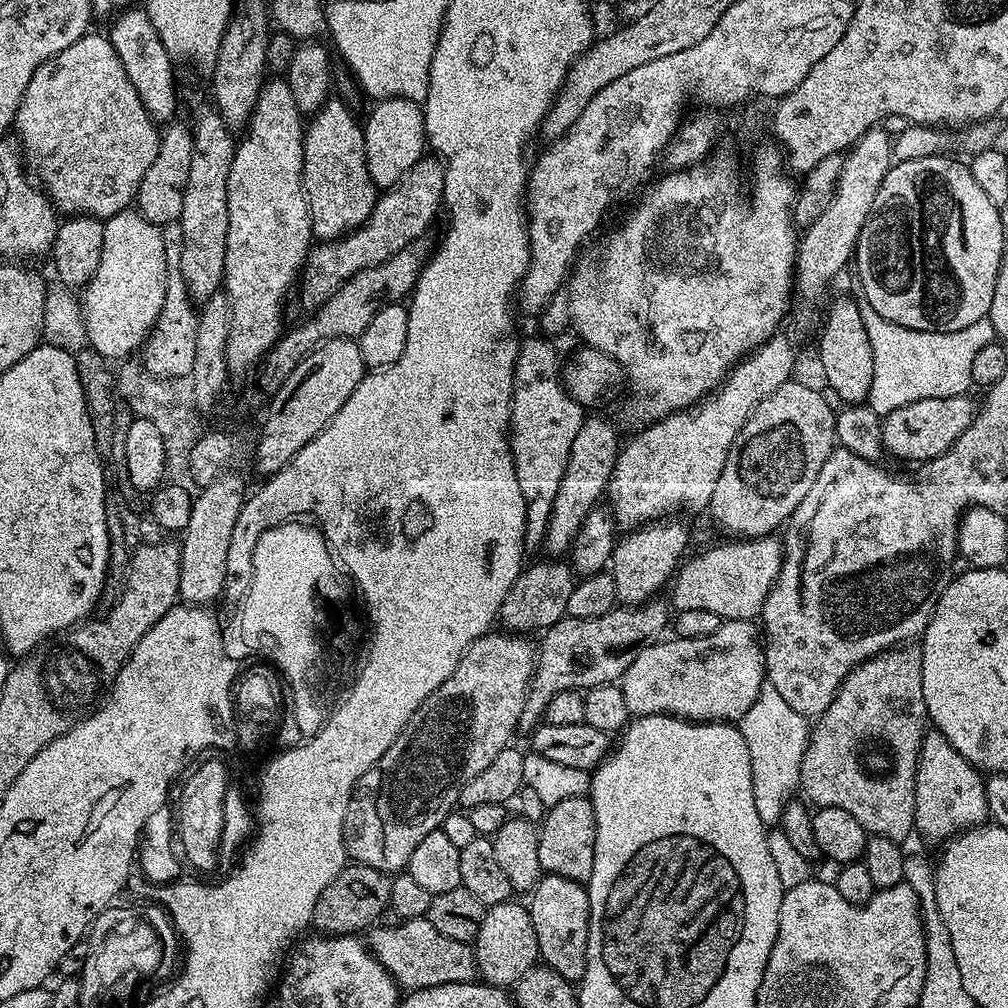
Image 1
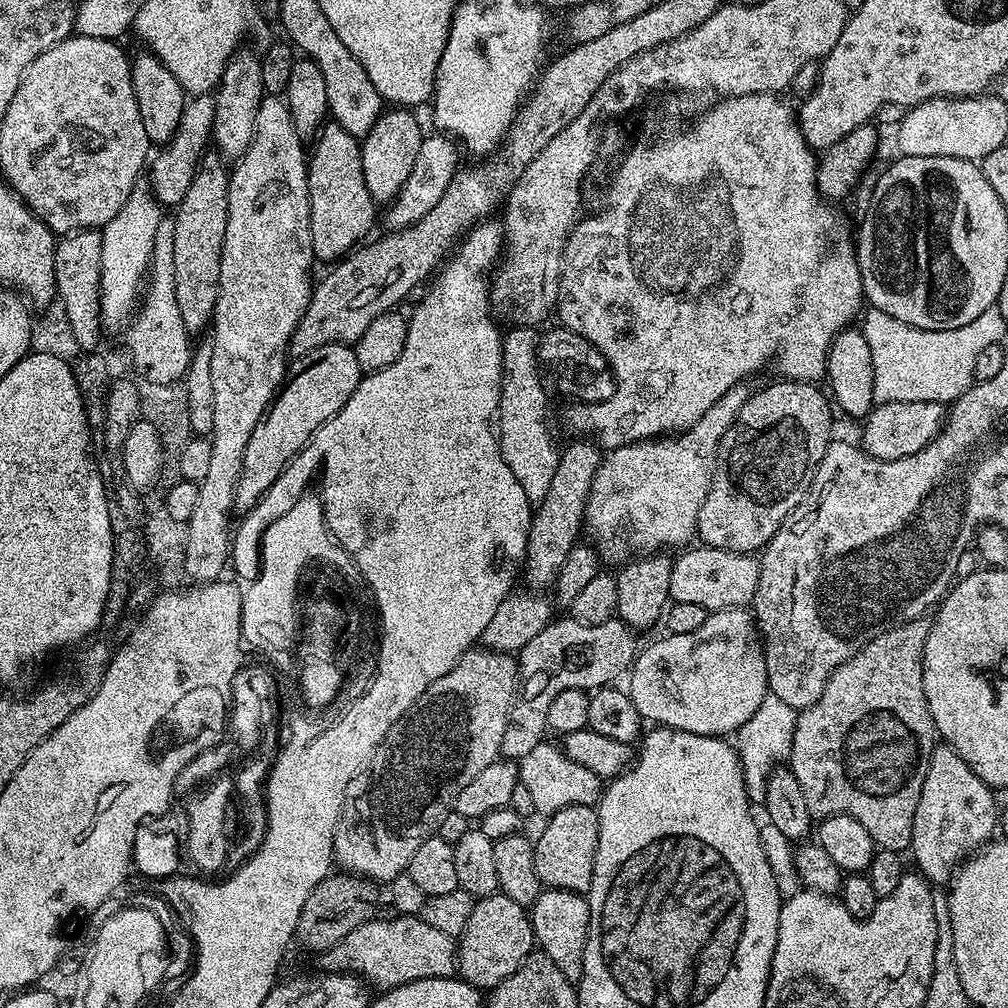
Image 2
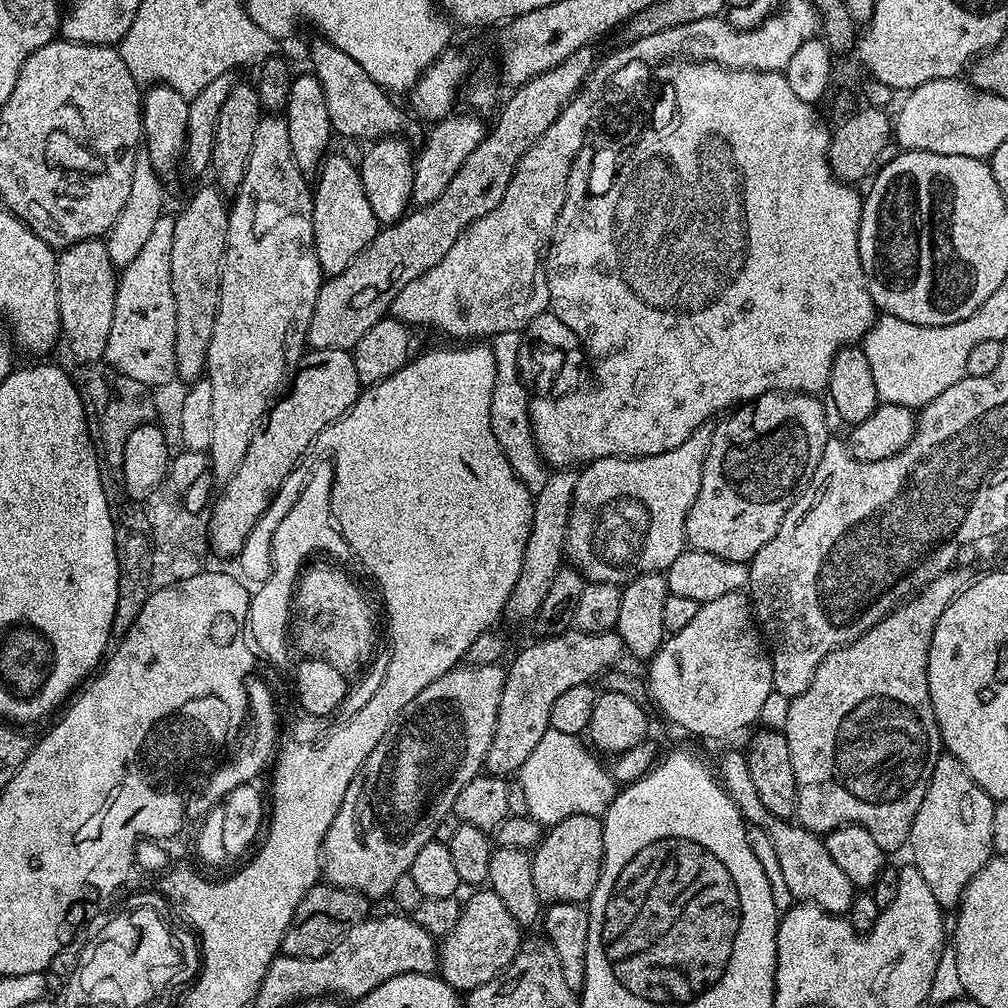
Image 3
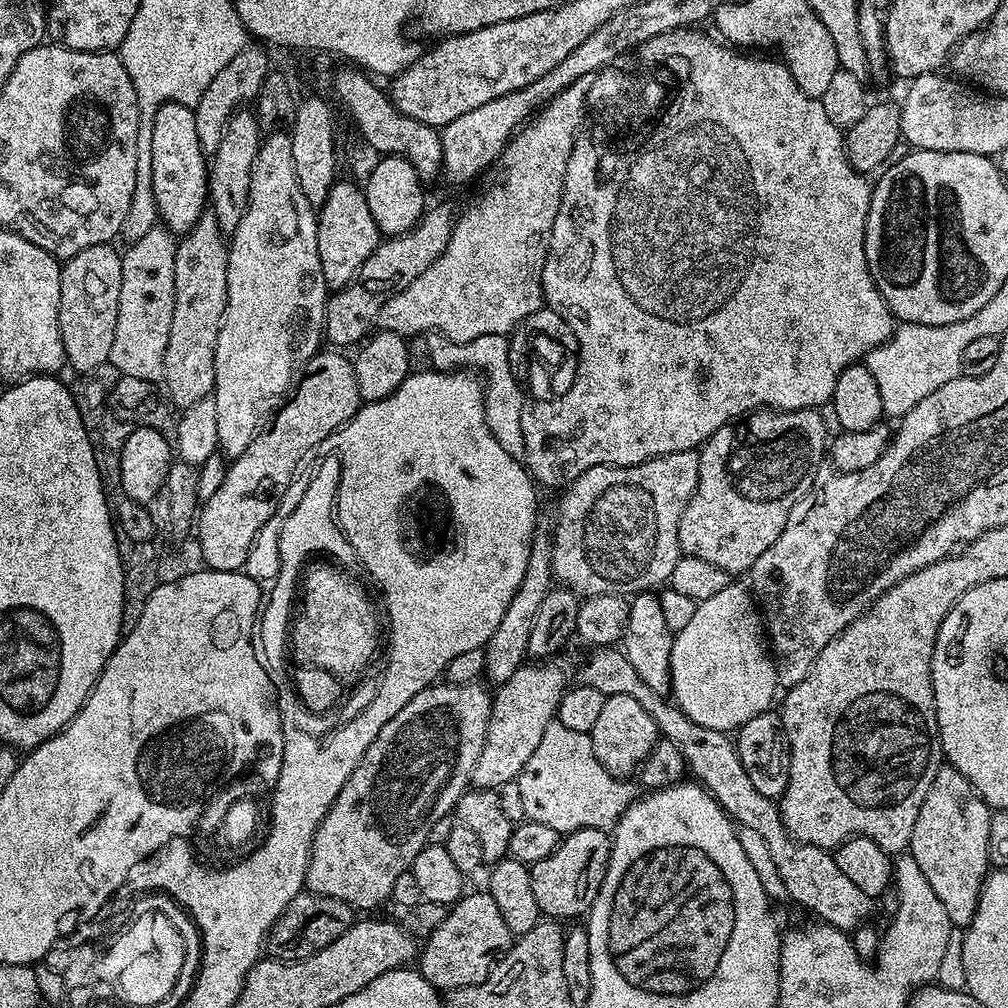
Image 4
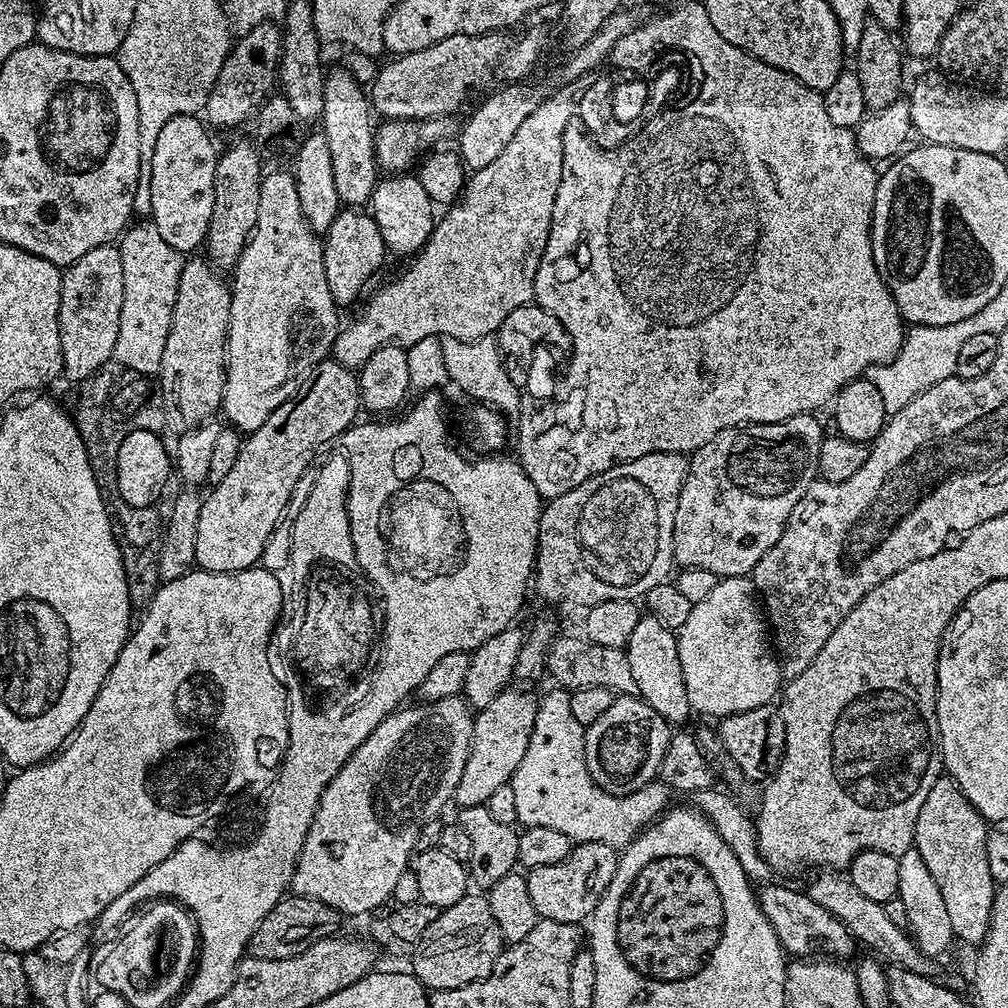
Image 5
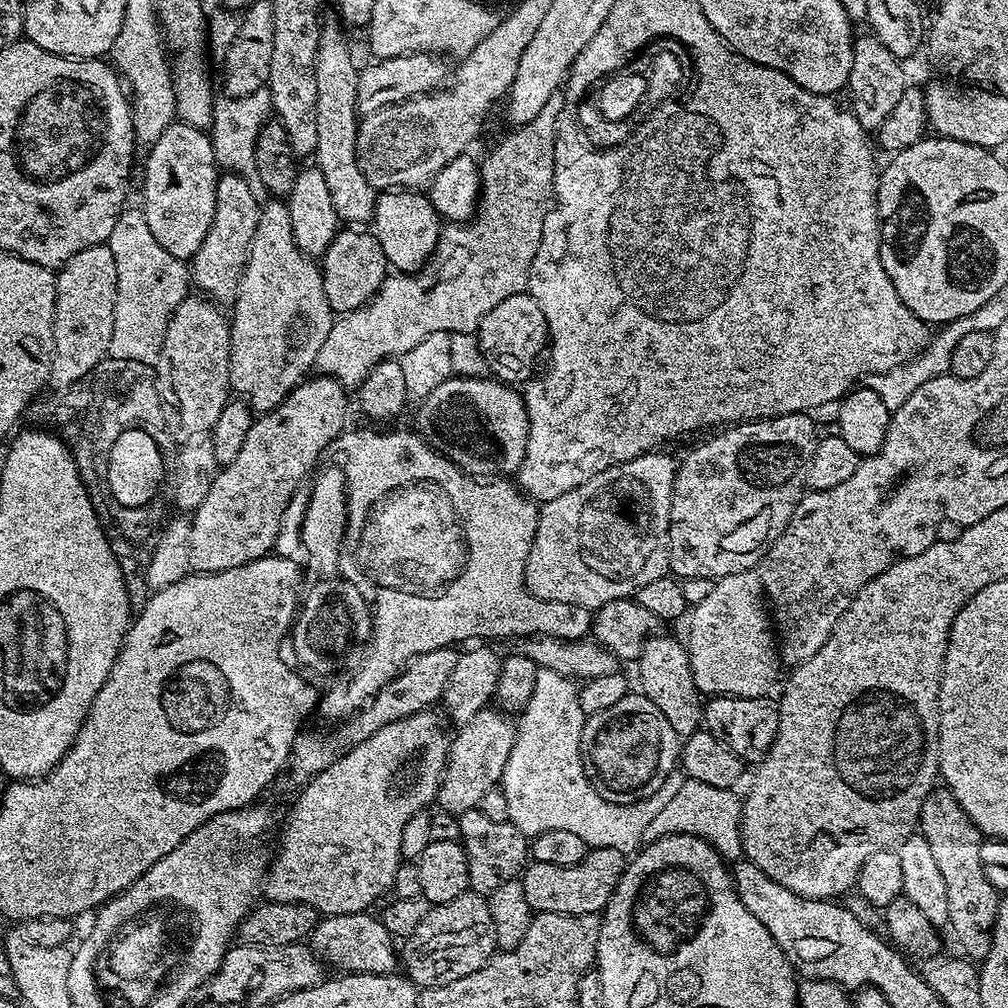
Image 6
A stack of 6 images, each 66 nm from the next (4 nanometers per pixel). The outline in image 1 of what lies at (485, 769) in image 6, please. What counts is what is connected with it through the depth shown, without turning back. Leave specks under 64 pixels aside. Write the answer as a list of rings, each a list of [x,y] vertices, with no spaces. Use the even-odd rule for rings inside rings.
[[[653,598],[647,604],[617,606],[598,618],[565,615],[564,619],[550,626],[539,637],[540,648],[538,644],[534,675],[528,697],[522,706],[519,731],[531,733],[541,723],[546,702],[550,702],[550,698],[562,690],[587,690],[603,684],[616,684],[624,677],[626,670],[630,670],[630,662],[634,662],[644,648],[649,648],[665,635],[664,627],[667,624],[669,627],[670,604],[664,598]]]

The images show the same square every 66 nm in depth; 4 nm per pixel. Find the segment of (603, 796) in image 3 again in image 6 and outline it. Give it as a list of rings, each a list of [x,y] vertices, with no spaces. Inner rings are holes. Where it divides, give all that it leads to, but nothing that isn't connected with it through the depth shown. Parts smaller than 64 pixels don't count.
[[[537,667],[534,678],[534,694],[530,694],[530,702],[526,702],[523,712],[519,713],[516,724],[516,741],[506,762],[506,770],[502,787],[506,794],[506,810],[508,823],[513,824],[522,835],[529,838],[542,834],[548,830],[567,830],[578,834],[582,842],[588,844],[589,849],[609,848],[625,854],[632,854],[644,844],[646,829],[654,817],[660,813],[668,803],[674,799],[674,794],[685,781],[680,774],[673,774],[666,778],[666,782],[650,798],[639,800],[634,804],[615,804],[606,802],[584,773],[582,758],[580,757],[580,743],[586,717],[580,705],[580,689],[575,679],[568,679],[554,670]]]

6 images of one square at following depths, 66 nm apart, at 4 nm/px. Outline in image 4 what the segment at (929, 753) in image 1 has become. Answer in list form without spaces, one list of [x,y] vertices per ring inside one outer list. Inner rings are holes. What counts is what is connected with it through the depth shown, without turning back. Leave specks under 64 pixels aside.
[[[941,766],[926,790],[922,810],[914,822],[914,834],[910,834],[908,848],[926,874],[926,882],[934,894],[942,898],[942,906],[950,922],[957,929],[967,929],[974,918],[980,901],[980,891],[990,875],[990,822],[993,809],[989,808],[974,790],[970,781],[957,768]]]

